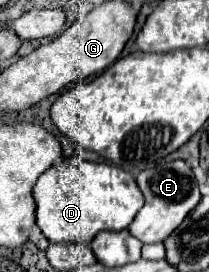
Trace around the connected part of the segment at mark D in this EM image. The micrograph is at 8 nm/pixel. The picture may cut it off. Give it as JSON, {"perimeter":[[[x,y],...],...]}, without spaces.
{"perimeter":[[[68,158],[40,174],[34,186],[36,224],[50,242],[90,242],[100,230],[124,230],[144,206],[144,196],[132,178],[114,164]]]}

